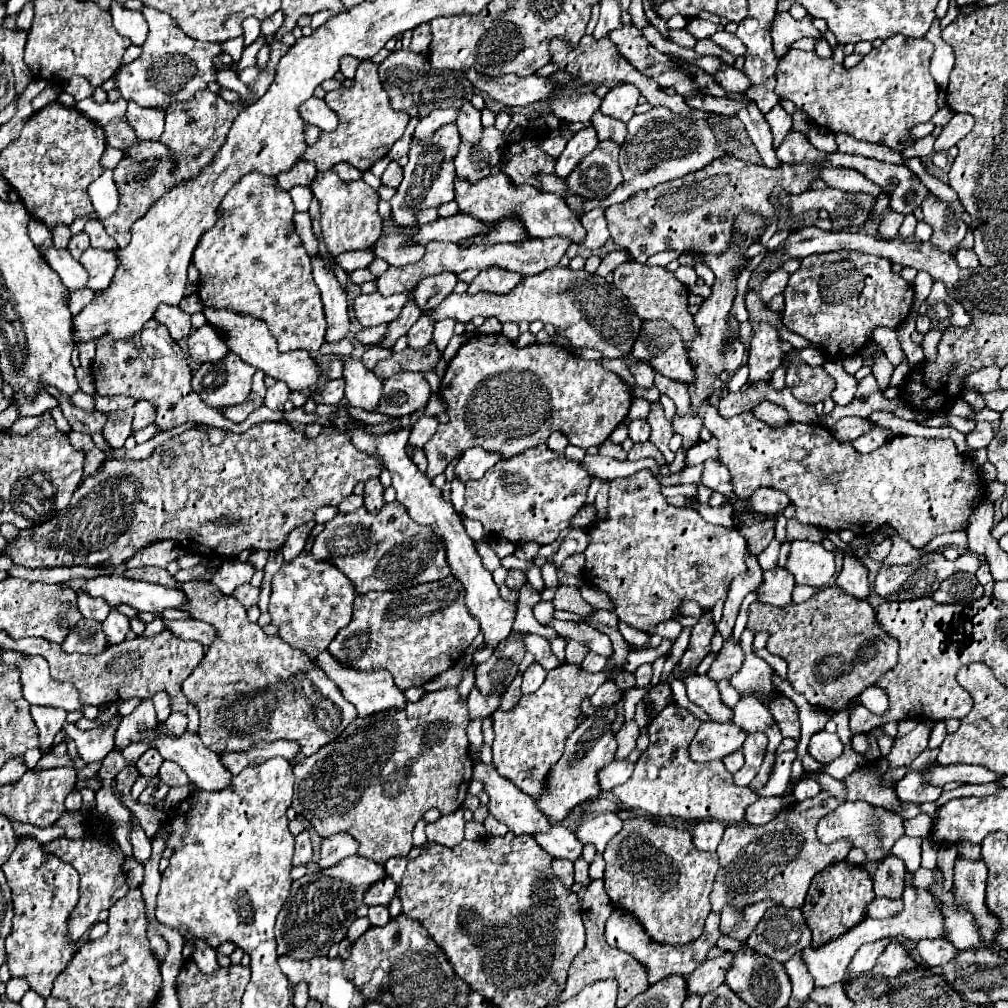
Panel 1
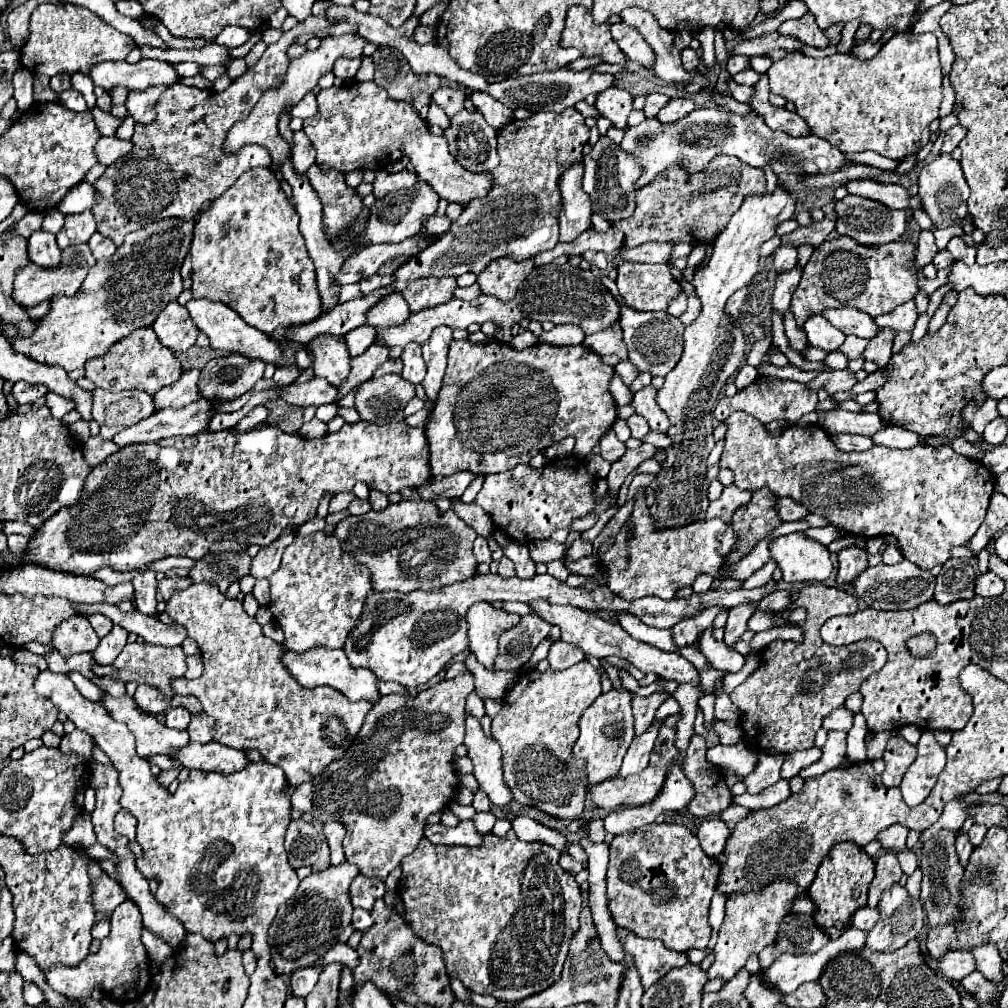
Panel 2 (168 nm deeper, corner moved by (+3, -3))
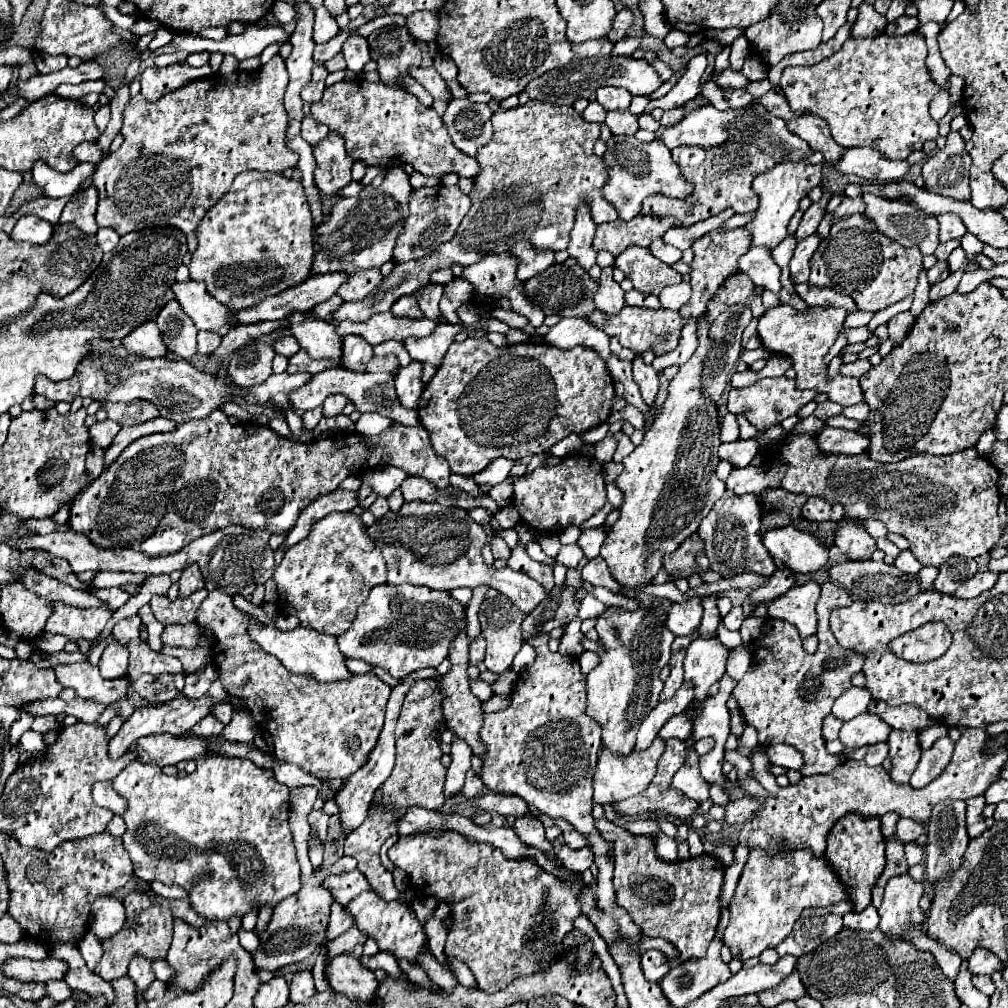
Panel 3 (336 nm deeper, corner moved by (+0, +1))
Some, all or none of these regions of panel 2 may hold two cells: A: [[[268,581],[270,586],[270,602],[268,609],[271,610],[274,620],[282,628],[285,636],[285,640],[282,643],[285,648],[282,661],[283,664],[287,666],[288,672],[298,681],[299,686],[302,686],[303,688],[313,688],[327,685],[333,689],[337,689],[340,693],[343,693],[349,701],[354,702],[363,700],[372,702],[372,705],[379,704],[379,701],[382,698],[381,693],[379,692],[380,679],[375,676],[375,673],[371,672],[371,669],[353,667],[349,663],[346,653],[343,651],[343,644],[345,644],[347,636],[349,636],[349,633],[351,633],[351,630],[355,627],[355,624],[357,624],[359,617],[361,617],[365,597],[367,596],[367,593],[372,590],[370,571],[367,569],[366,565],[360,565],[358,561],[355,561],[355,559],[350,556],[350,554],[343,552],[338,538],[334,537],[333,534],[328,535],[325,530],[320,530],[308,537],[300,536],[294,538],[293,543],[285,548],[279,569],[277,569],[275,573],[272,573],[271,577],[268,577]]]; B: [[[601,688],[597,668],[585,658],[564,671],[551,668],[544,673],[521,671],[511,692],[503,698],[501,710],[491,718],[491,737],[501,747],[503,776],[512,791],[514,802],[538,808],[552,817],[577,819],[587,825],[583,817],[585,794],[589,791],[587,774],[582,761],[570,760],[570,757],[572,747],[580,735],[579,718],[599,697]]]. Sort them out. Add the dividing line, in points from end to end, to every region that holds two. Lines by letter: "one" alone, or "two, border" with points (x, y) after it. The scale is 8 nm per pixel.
A: two, border (342, 648), (324, 648), (319, 645), (315, 648), (308, 648), (300, 653), (285, 649)
B: one

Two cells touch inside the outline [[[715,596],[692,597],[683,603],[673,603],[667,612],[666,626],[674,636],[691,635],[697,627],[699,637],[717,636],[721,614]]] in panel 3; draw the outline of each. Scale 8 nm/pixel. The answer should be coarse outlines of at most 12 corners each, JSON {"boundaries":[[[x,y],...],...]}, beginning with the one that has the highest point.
{"boundaries":[[[714,595],[702,600],[699,637],[717,636],[722,618]],[[702,597],[673,603],[666,626],[691,635],[703,616]]]}

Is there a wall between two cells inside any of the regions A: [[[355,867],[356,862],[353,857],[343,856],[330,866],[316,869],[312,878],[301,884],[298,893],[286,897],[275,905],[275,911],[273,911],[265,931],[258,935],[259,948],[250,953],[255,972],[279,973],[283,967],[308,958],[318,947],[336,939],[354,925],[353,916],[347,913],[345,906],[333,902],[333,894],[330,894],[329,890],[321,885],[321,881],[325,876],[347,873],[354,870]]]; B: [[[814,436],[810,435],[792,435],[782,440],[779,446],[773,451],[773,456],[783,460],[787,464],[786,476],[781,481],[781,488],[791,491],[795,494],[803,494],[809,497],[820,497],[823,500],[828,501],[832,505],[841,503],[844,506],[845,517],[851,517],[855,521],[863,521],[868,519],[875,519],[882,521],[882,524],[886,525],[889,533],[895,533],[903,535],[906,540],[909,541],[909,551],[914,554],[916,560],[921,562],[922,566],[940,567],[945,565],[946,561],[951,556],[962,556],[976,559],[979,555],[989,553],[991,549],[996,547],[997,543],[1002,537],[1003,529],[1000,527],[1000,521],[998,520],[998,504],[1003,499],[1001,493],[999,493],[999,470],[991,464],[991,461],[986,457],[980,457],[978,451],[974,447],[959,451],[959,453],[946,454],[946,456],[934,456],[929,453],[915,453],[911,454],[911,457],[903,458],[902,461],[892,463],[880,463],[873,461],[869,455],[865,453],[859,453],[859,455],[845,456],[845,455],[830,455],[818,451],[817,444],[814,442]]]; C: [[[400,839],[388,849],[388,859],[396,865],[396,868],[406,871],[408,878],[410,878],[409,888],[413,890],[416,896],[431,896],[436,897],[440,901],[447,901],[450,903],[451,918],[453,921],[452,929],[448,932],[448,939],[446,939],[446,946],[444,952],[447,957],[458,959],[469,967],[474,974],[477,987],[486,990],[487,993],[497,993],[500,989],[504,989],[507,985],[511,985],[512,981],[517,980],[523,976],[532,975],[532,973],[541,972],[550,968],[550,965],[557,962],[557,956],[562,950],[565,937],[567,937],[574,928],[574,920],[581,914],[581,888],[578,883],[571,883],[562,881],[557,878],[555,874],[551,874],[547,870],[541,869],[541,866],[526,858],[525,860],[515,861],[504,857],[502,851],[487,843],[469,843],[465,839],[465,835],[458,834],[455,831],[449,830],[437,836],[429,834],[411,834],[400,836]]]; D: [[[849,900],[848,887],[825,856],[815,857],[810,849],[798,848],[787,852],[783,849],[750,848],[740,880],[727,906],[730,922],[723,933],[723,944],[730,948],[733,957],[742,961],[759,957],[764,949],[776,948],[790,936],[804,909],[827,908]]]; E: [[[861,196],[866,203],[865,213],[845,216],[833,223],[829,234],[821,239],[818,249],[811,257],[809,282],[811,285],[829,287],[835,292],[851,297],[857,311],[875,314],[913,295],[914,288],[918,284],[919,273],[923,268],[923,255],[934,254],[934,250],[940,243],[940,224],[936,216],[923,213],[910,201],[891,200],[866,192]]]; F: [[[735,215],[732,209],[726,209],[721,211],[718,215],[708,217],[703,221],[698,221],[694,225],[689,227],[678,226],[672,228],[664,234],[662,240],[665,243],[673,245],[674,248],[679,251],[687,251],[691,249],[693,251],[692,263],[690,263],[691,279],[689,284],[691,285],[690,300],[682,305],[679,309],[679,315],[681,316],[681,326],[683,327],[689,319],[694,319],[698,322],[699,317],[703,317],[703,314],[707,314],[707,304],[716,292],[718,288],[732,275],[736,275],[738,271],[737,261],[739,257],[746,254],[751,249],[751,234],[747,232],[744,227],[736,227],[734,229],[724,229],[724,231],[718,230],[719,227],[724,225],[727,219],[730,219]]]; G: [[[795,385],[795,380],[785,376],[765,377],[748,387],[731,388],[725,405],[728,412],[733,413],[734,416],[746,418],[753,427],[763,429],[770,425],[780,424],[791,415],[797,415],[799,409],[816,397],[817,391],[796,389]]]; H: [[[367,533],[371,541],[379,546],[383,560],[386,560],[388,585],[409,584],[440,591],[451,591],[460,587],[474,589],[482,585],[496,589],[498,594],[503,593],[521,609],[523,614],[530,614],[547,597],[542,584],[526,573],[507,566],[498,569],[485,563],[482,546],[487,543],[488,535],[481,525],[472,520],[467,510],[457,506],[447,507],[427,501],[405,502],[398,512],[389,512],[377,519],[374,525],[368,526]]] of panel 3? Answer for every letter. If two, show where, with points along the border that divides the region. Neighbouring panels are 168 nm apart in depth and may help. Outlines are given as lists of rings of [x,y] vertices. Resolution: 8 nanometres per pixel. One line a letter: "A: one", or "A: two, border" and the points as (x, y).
A: two, border (333, 902), (329, 906), (329, 919), (325, 929), (326, 941)
B: one
C: one
D: one
E: two, border (862, 215), (865, 215), (880, 232), (907, 248), (918, 248), (923, 254)
F: two, border (717, 230), (712, 230), (700, 236), (691, 245), (691, 248)
G: one
H: one

